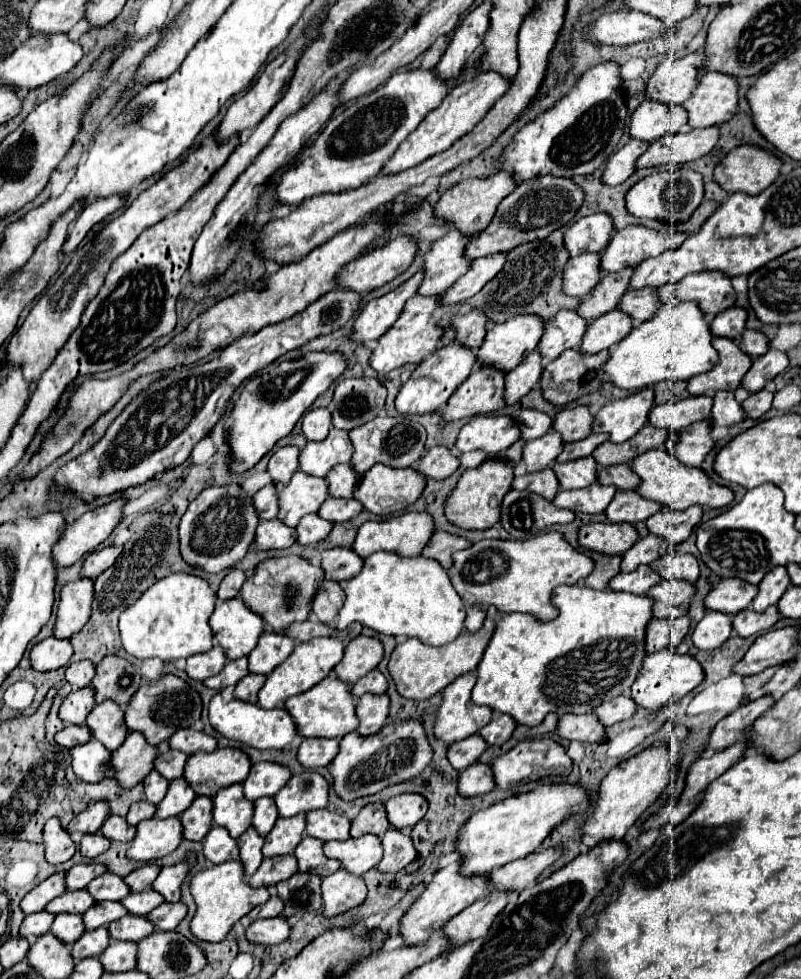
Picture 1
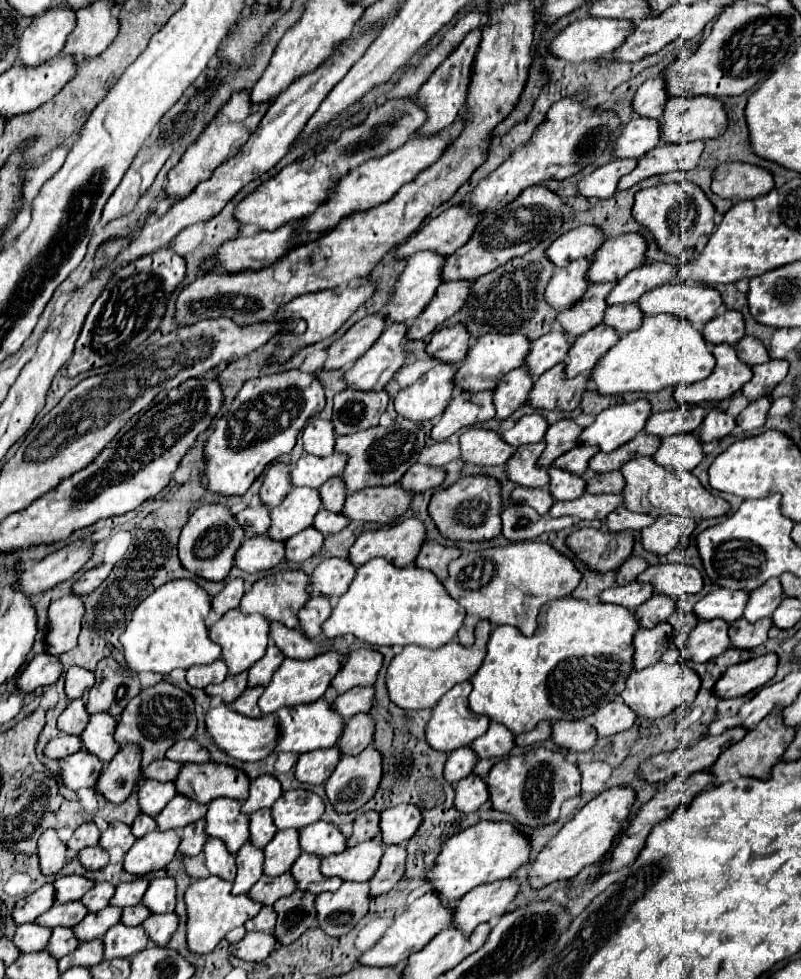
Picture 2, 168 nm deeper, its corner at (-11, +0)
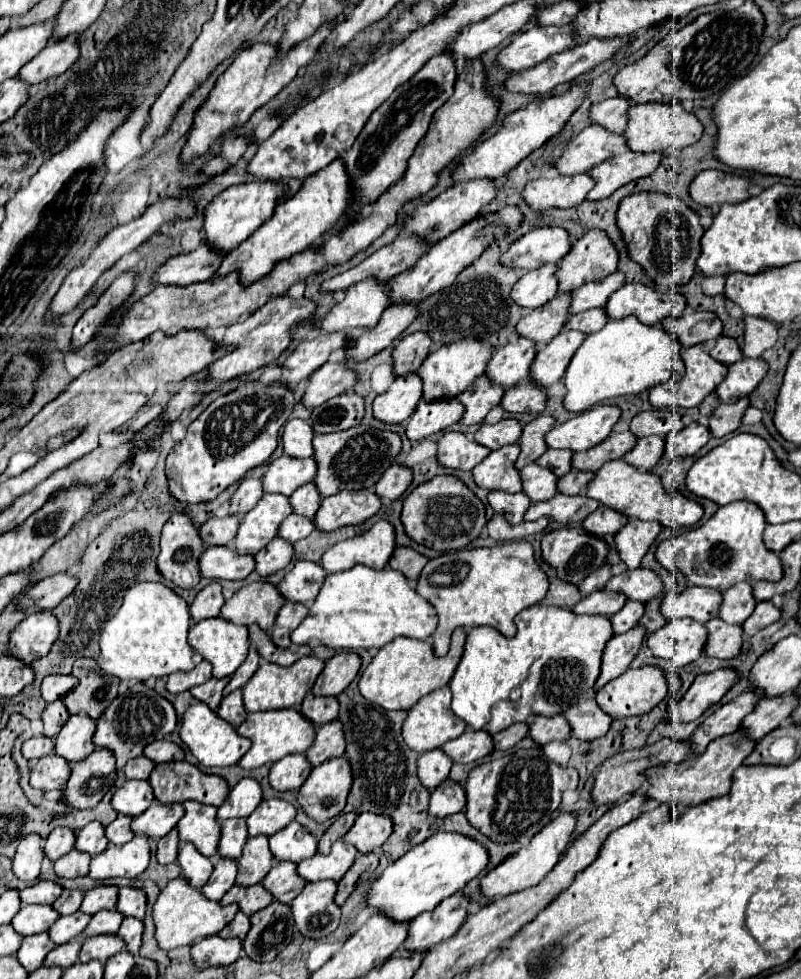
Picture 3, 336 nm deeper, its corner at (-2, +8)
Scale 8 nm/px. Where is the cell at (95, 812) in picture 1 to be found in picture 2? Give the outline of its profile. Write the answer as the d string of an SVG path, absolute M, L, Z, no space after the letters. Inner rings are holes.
M84 823L84 825L80 825L80 827L74 831L74 835L68 839L66 847L78 853L78 851L84 849L84 847L92 847L92 845L96 845L98 839L100 839L100 831L98 831L98 827L96 827L94 823Z

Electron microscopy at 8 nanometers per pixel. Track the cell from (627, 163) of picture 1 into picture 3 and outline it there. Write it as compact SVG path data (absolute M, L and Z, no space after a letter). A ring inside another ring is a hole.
M589 173L535 179L525 185L523 197L533 209L549 209L553 205L567 209L585 201L593 183L595 181Z

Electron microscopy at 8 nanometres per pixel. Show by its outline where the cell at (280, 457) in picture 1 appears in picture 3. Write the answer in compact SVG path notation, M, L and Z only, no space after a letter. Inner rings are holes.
M241 479L239 489L231 497L231 513L245 515L255 507L255 503L259 503L263 493L265 491L263 491L261 479Z

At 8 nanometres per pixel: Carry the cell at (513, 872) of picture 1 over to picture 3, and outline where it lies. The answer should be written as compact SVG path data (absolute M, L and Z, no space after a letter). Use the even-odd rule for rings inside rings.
M465 893L443 899L433 911L427 911L419 915L419 919L411 921L409 937L403 947L425 951L449 939L451 935L457 933L459 925L465 923L469 915L469 905L471 905L471 897Z

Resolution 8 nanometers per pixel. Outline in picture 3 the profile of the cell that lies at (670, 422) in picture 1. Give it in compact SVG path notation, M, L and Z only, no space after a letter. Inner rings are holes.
M673 409L643 411L643 413L635 415L631 421L631 431L637 437L649 437L649 435L669 437L669 435L681 431L681 427L683 427L683 419Z

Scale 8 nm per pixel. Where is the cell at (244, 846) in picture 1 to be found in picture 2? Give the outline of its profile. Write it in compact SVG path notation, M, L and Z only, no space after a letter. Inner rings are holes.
M244 843L244 847L236 853L236 879L232 885L234 895L246 893L262 877L262 863L264 863L262 849Z

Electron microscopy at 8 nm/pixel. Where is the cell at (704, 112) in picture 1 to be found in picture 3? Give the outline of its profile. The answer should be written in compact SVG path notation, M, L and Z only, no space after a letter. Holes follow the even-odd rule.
M641 103L633 105L629 111L629 123L625 129L627 145L633 151L667 151L677 153L687 145L693 145L703 135L701 121L687 109L683 109L677 103Z

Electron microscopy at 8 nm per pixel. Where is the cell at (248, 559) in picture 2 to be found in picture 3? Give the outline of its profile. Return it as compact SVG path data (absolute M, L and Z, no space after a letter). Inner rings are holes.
M209 547L201 559L201 577L243 579L255 569L255 555L239 553L235 547Z

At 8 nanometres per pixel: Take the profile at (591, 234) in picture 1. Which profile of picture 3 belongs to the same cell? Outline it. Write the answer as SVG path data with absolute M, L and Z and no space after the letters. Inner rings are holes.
M537 227L507 249L503 263L531 271L545 263L559 263L571 251L571 245L571 237L563 227Z

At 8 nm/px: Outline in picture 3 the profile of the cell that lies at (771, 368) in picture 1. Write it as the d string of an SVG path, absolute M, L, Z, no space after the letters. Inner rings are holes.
M741 359L729 365L729 375L715 389L723 403L735 403L737 399L749 395L767 373L767 363L759 359Z

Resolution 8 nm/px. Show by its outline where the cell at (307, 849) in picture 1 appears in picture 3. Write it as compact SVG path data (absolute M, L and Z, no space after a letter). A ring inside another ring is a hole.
M277 861L273 869L263 879L263 885L273 893L275 899L283 903L291 903L307 885L303 877L297 873L297 863L293 861Z

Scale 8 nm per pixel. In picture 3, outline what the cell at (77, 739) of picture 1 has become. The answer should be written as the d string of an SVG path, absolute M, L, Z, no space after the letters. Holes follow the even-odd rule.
M47 735L31 737L23 743L23 757L27 757L27 759L41 759L53 751L55 751L55 739L47 737Z

